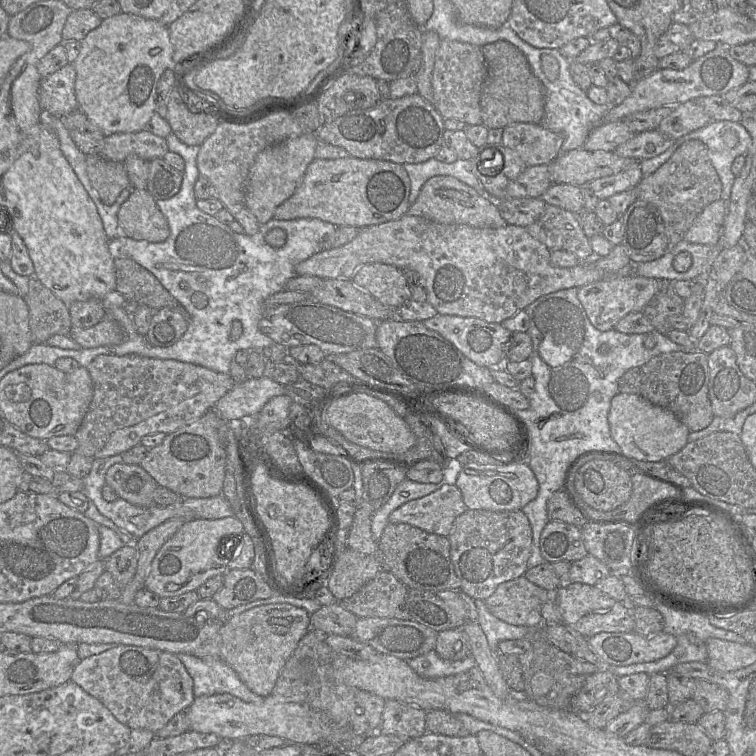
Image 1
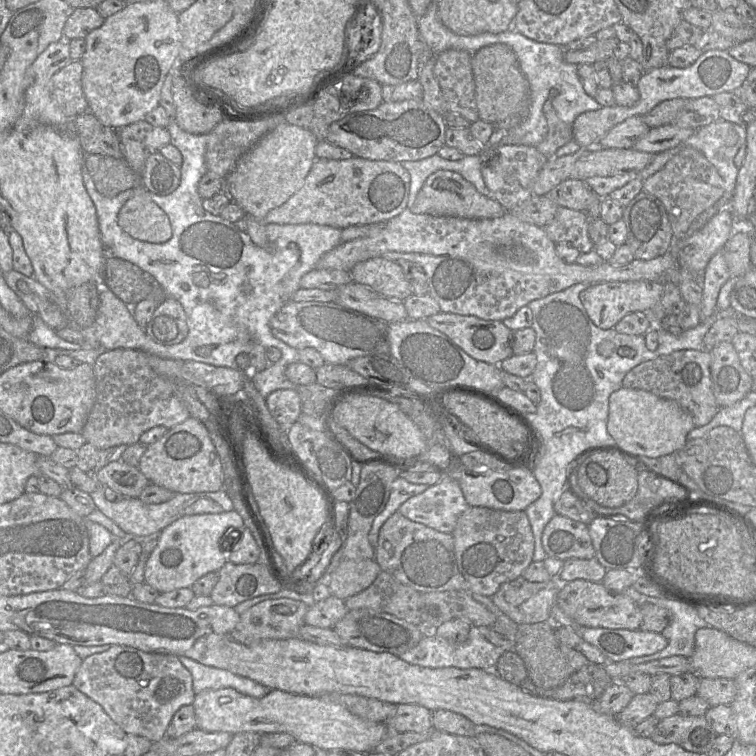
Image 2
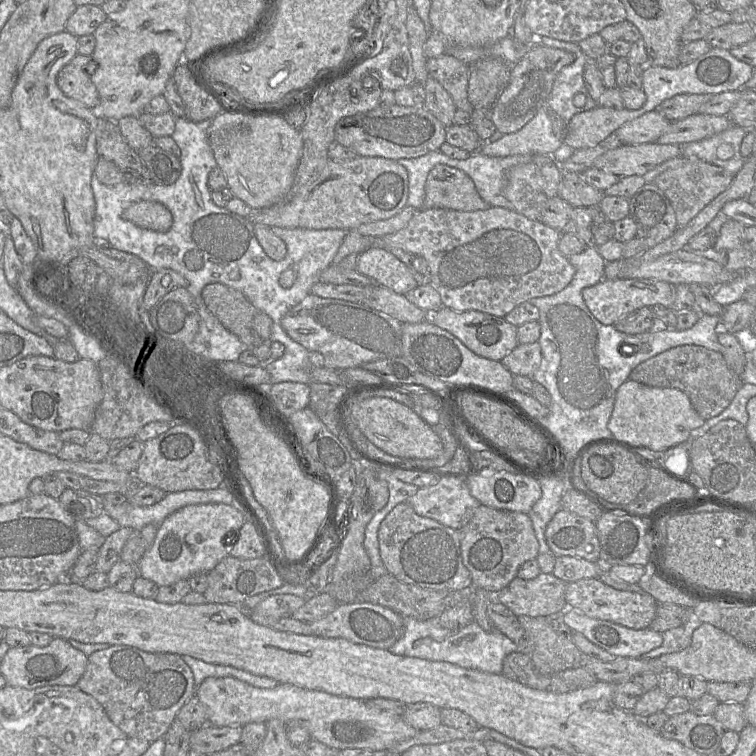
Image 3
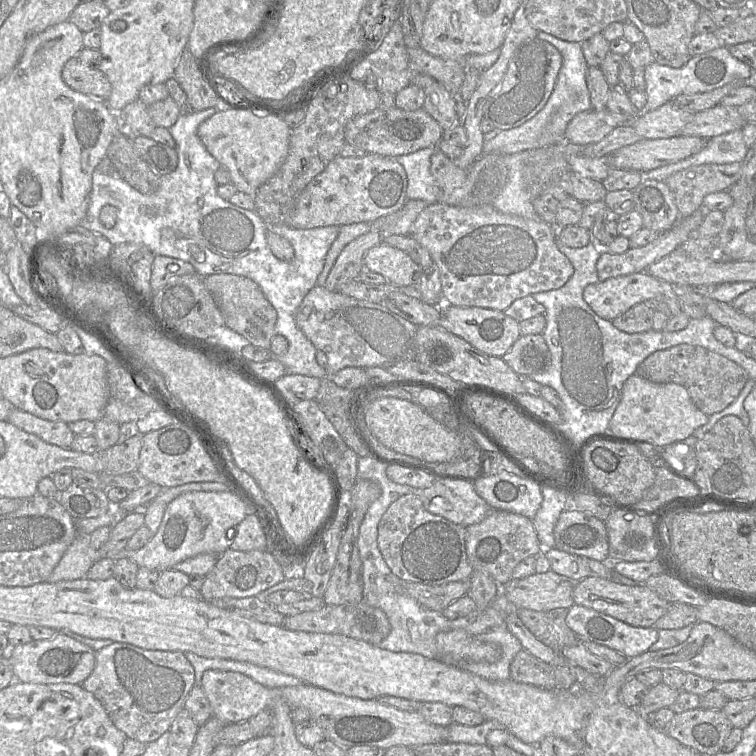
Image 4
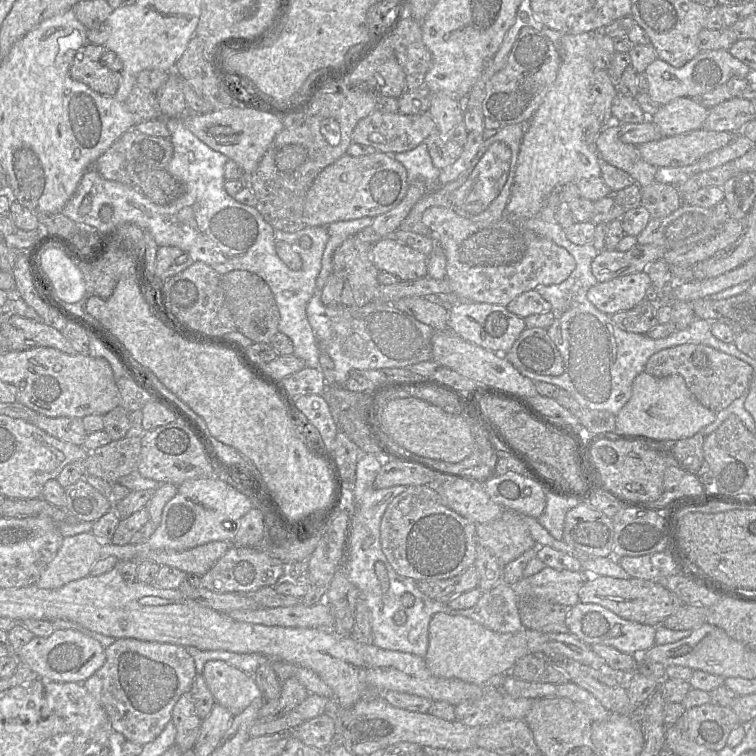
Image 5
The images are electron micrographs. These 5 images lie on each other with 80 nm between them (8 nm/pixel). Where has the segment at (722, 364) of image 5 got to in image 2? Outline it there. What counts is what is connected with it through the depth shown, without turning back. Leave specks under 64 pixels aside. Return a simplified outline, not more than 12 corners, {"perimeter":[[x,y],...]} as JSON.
{"perimeter":[[679,350],[631,369],[622,387],[675,401],[695,427],[720,409],[707,350]]}

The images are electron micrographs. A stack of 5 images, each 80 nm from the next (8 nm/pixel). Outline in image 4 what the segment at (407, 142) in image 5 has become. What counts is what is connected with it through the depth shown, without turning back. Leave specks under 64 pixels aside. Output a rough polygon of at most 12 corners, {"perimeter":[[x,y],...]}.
{"perimeter":[[376,108],[345,126],[347,144],[396,157],[437,147],[423,108]]}

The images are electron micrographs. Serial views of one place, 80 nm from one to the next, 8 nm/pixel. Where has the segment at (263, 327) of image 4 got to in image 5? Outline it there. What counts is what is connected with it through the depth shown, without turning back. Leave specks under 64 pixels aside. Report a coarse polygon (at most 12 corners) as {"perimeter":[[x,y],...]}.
{"perimeter":[[246,270],[220,275],[237,330],[270,343],[280,313],[269,285]]}

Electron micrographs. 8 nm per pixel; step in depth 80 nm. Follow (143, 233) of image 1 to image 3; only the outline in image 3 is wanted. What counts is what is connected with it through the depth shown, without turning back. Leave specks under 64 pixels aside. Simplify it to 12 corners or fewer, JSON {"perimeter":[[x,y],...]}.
{"perimeter":[[156,201],[132,203],[122,218],[158,232],[172,225],[170,211]]}

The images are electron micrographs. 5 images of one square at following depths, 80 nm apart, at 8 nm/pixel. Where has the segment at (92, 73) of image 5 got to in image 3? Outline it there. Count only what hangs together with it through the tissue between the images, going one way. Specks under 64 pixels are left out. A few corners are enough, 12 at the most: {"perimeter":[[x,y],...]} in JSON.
{"perimeter":[[76,54],[57,75],[69,98],[98,110],[87,72],[91,55]]}

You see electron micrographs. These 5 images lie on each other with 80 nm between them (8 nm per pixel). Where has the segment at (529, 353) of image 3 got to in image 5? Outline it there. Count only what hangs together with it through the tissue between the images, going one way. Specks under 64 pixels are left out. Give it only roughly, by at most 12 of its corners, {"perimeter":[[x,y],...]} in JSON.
{"perimeter":[[526,328],[505,359],[560,376],[563,358],[544,328]]}

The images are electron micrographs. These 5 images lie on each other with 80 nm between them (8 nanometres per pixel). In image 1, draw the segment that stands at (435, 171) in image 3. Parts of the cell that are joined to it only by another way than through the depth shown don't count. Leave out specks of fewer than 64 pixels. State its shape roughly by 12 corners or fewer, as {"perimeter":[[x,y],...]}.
{"perimeter":[[452,176],[428,179],[406,214],[499,228],[496,201]]}

